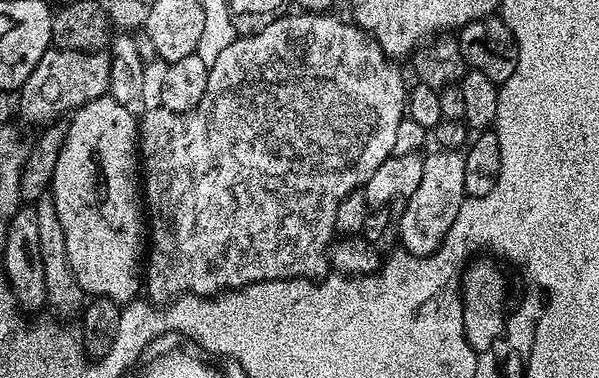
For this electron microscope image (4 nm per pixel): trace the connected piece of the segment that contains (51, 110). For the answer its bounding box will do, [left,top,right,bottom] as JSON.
[18,48,111,128]

